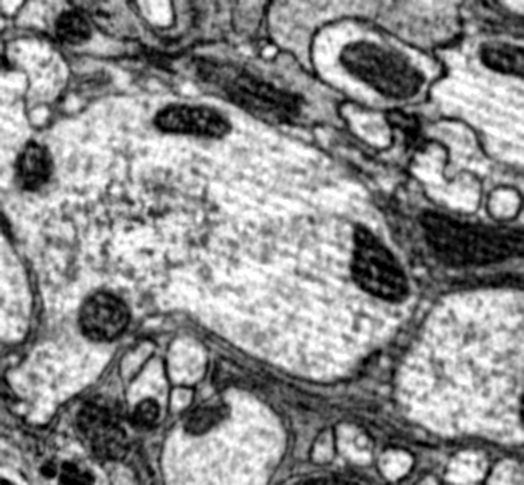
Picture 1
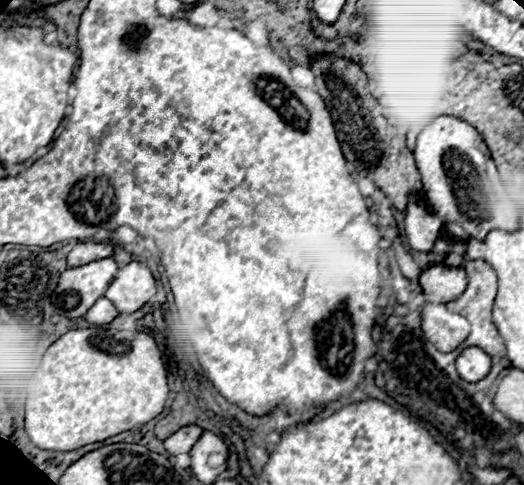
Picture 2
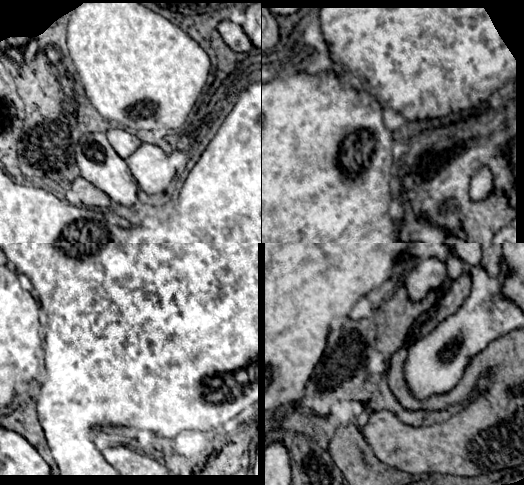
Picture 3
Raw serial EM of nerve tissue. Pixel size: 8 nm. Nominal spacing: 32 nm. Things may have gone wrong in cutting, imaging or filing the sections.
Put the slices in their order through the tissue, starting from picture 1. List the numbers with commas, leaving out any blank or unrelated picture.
1, 2, 3

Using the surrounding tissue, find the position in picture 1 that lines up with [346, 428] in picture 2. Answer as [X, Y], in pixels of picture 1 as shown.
[445, 333]

